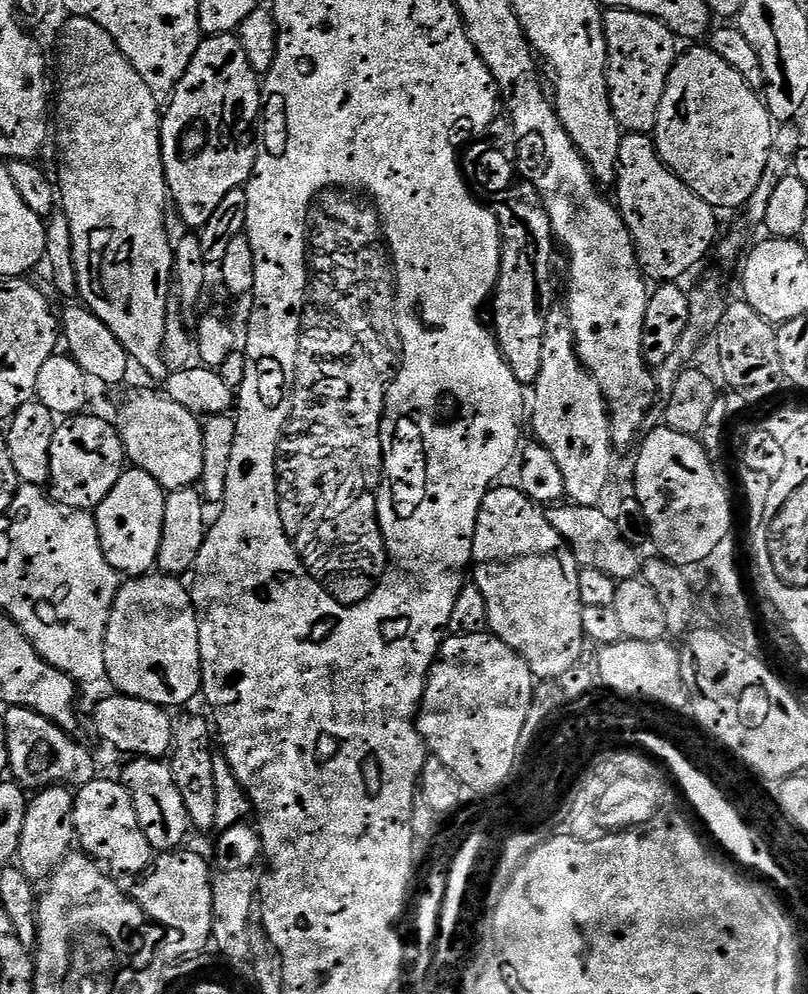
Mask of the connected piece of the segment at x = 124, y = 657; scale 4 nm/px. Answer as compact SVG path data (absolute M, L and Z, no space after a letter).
M145 574L125 579L116 591L112 612L108 615L104 643L107 683L112 683L121 696L133 696L169 710L190 703L202 692L196 607L192 604L189 585L180 580L183 579L172 574Z

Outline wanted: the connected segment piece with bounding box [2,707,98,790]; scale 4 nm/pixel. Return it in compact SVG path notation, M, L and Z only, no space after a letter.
M9 707L3 713L8 731L8 766L15 783L28 790L49 786L79 786L97 779L96 764L84 748L72 748L64 760L64 768L56 768L56 748L52 745L52 732L48 719L28 708Z

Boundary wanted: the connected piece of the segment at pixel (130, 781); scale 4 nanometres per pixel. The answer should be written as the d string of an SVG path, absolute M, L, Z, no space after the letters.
M132 758L124 768L122 783L132 796L134 810L138 814L138 826L146 834L146 842L157 853L171 852L179 849L180 844L190 833L186 806L182 802L182 793L174 783L171 763L163 759Z

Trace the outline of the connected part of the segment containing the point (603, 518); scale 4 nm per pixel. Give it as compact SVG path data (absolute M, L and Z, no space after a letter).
M568 502L563 506L549 507L546 515L550 526L554 526L554 530L558 530L560 537L567 542L581 568L602 570L602 574L610 574L610 578L618 582L637 579L642 572L642 556L636 553L639 552L637 545L622 538L622 530L618 530L615 515L602 509L600 506L591 508Z

